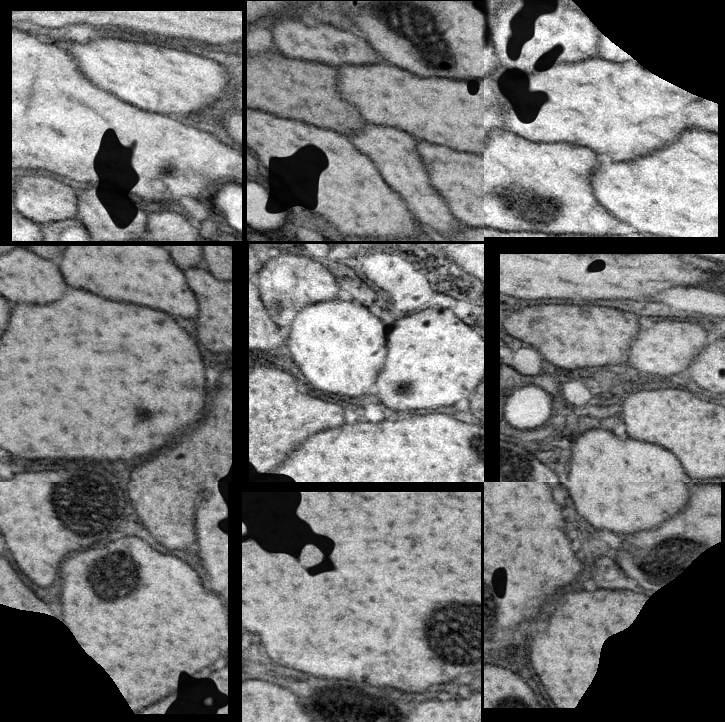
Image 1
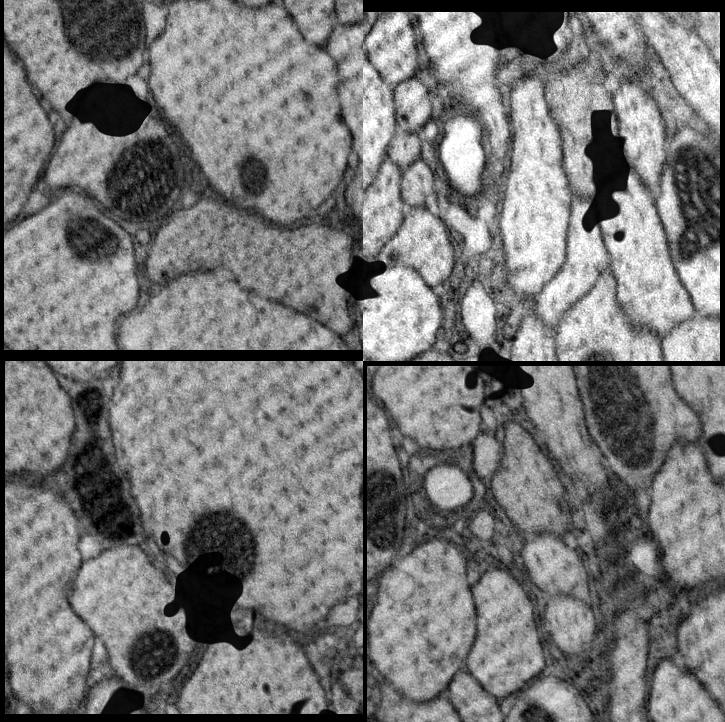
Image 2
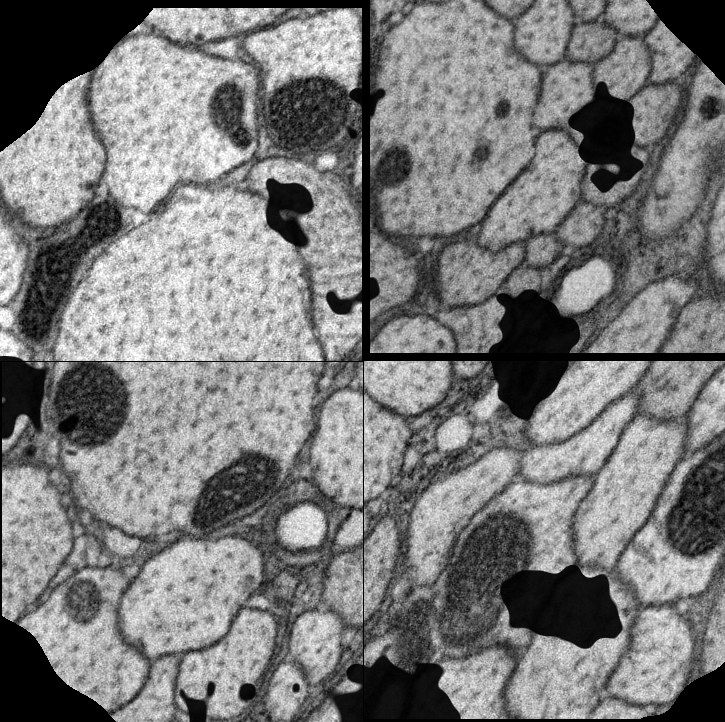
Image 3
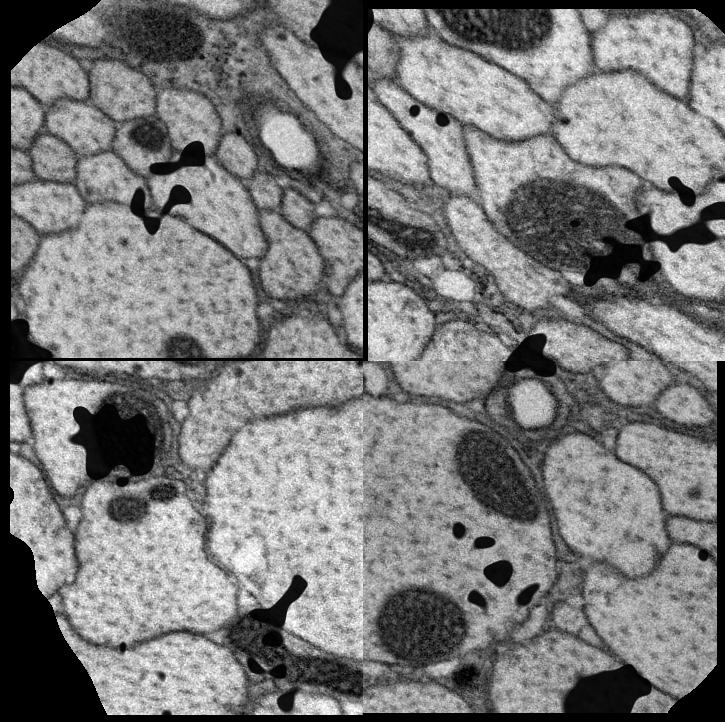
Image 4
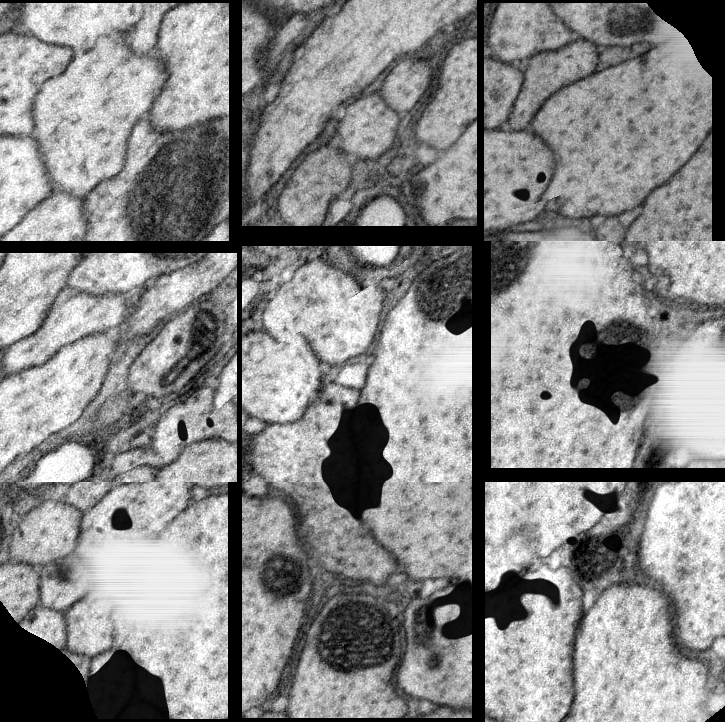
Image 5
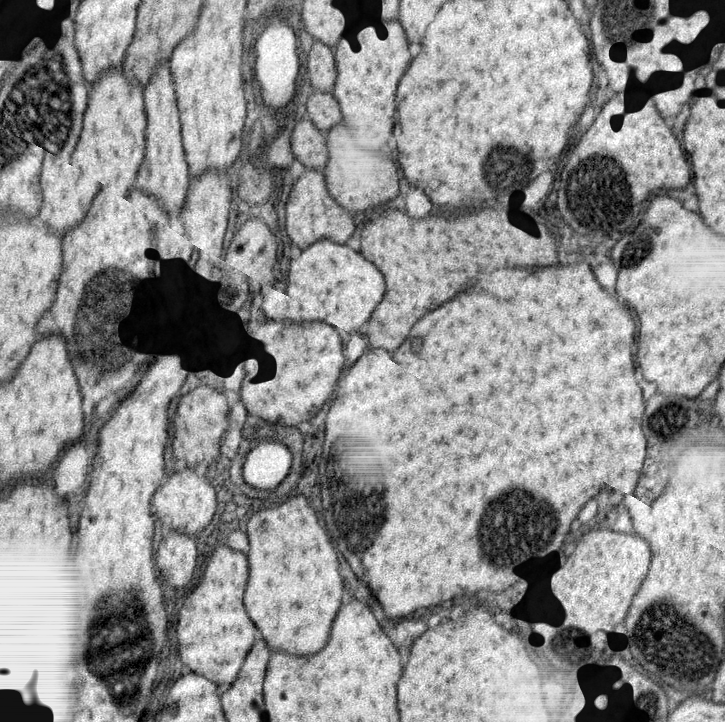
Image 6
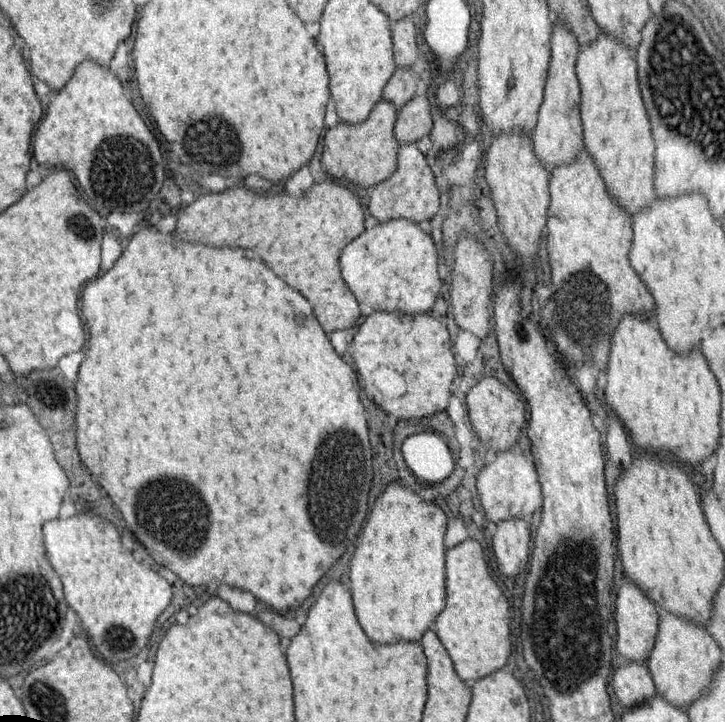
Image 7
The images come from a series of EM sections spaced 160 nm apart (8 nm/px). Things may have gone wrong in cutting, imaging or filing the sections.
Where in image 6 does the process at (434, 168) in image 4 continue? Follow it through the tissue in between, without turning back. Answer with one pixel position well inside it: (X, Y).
(162, 174)

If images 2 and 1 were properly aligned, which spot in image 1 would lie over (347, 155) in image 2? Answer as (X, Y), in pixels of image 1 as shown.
(169, 314)

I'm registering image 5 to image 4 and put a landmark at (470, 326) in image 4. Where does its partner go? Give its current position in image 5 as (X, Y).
(282, 297)

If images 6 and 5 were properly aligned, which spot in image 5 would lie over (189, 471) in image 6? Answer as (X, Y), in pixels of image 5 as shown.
(327, 159)

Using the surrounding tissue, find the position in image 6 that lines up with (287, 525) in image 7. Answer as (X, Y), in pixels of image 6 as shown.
(402, 521)

